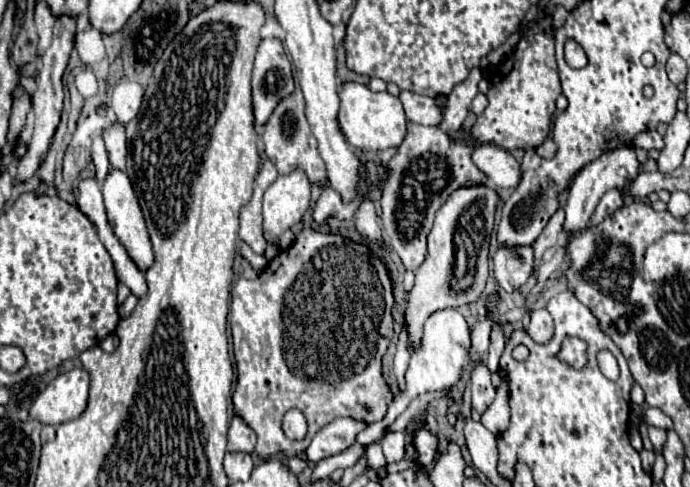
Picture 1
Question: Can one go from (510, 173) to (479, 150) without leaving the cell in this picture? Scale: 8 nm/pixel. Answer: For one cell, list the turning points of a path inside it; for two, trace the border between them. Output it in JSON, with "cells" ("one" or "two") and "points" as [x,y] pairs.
{"cells":"one","points":[[503,176]]}

